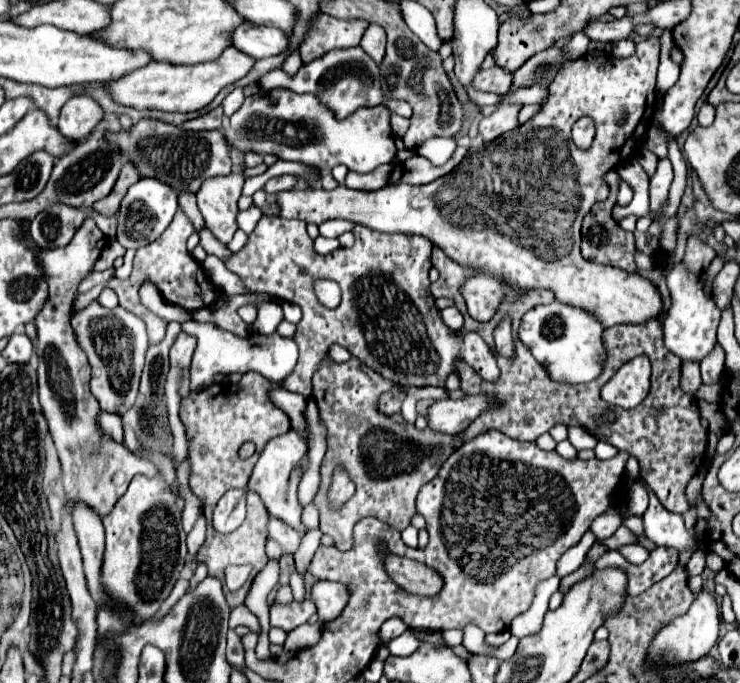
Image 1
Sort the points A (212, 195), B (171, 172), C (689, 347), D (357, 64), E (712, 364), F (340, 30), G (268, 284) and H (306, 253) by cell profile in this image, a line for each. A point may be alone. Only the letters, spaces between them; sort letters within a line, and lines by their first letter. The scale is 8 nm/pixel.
A
B
C
D
E
F
G H

